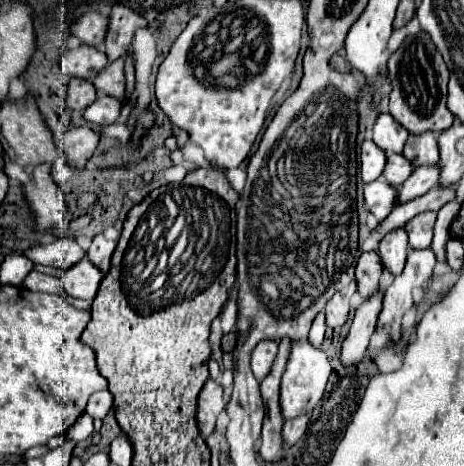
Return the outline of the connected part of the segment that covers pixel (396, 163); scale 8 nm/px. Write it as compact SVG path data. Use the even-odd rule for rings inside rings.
M388 154L388 162L386 162L382 178L390 182L392 186L400 186L402 182L408 180L412 172L414 172L414 166L402 154Z

